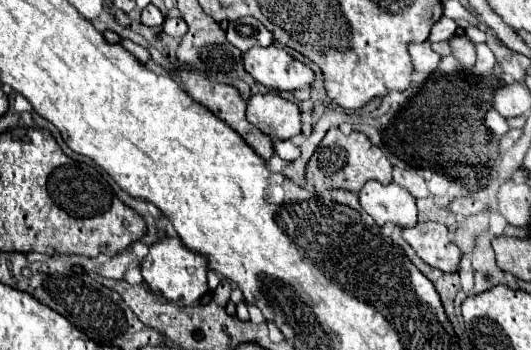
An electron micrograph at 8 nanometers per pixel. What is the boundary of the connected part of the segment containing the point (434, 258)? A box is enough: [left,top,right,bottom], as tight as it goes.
[404,221,462,273]

